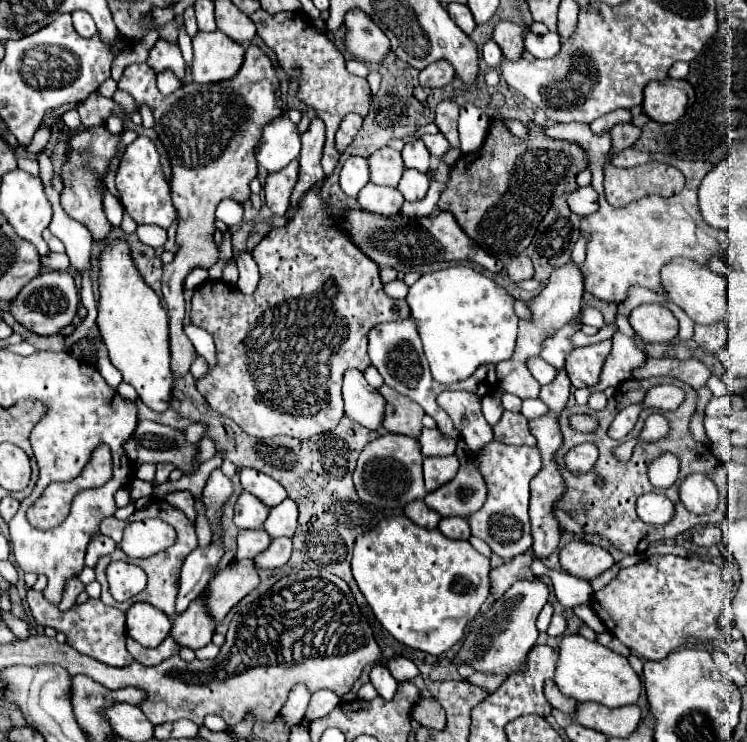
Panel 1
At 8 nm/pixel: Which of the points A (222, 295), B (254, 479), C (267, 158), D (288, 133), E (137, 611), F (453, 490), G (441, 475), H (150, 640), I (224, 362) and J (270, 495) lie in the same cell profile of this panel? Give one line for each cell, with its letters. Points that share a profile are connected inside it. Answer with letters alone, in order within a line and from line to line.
A I
B J
C D
E H
F
G

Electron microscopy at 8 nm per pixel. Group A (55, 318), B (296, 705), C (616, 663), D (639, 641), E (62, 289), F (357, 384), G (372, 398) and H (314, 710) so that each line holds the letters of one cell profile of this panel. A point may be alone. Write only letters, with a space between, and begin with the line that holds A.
A E
B
C
D
F G
H

